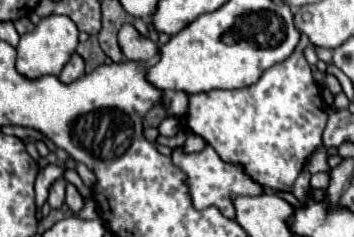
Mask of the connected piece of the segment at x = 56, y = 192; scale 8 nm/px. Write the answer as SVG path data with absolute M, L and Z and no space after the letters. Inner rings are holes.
M60 178L54 182L54 186L50 188L50 196L48 196L48 204L50 208L60 208L64 204L64 186L66 186L66 180Z

